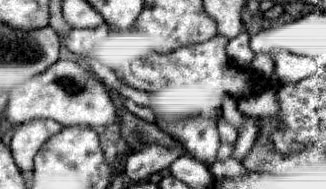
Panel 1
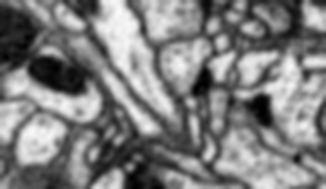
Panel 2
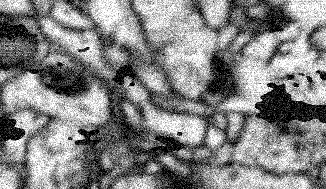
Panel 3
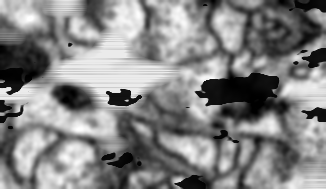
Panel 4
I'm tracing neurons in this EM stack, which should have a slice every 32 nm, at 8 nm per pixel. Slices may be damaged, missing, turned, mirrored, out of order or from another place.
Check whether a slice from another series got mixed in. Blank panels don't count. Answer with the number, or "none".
none

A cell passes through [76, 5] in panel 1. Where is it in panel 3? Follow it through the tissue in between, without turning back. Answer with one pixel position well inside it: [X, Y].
[66, 16]

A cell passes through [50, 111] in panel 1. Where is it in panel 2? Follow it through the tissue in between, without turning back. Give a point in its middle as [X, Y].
[54, 83]

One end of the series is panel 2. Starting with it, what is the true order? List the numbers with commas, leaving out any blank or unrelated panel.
2, 3, 4, 1

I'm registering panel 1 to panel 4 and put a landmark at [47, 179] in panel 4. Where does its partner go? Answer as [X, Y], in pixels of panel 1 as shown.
[48, 167]

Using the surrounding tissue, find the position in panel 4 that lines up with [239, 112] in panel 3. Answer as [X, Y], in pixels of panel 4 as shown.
[250, 135]

